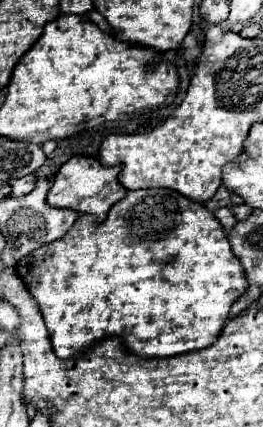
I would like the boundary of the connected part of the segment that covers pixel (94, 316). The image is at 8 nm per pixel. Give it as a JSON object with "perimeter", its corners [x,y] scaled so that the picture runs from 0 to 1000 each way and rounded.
{"perimeter":[[[567,440],[567,445],[483,450],[483,459],[414,492],[414,506],[392,520],[369,520],[354,511],[354,501],[308,501],[300,515],[270,529],[270,539],[240,557],[186,567],[171,576],[156,576],[156,585],[133,585],[125,595],[110,595],[110,604],[95,604],[72,618],[72,646],[87,651],[95,670],[110,674],[118,693],[141,703],[141,712],[156,721],[156,735],[163,735],[163,749],[171,749],[171,763],[186,773],[186,792],[202,806],[202,824],[224,838],[278,838],[300,824],[323,824],[346,810],[361,810],[384,796],[422,792],[422,787],[452,792],[483,824],[536,834],[536,838],[635,838],[635,834],[764,820],[779,810],[802,810],[825,796],[825,782],[840,782],[856,754],[871,749],[878,712],[939,674],[916,609],[886,595],[871,562],[863,562],[863,543],[840,529],[840,520],[764,473],[734,473],[711,459],[696,459],[665,445],[635,445],[635,440]]]}

